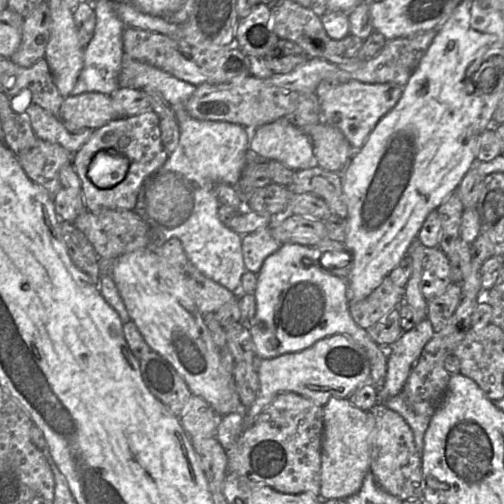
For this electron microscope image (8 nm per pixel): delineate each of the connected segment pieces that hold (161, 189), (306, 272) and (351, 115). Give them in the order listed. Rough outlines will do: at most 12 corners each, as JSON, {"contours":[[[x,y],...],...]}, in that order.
{"contours":[[[170,105],[178,144],[133,211],[147,248],[178,239],[201,274],[240,295],[242,237],[217,212],[251,132]],[[282,244],[257,274],[257,360],[343,334],[382,387],[387,352],[349,312],[314,246]],[[340,83],[322,120],[354,150],[400,99],[395,83]]]}

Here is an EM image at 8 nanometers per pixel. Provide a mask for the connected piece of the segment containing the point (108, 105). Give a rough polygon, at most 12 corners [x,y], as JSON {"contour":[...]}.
{"contour":[[68,95],[59,109],[70,128],[98,129],[117,118],[111,95]]}

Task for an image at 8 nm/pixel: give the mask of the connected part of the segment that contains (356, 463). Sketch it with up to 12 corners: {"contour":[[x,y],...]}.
{"contour":[[348,399],[324,405],[322,500],[359,492],[376,421]]}

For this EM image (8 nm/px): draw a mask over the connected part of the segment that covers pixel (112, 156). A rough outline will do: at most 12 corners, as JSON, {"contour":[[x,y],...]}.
{"contour":[[100,151],[87,177],[98,188],[121,182],[128,160],[114,151]]}

